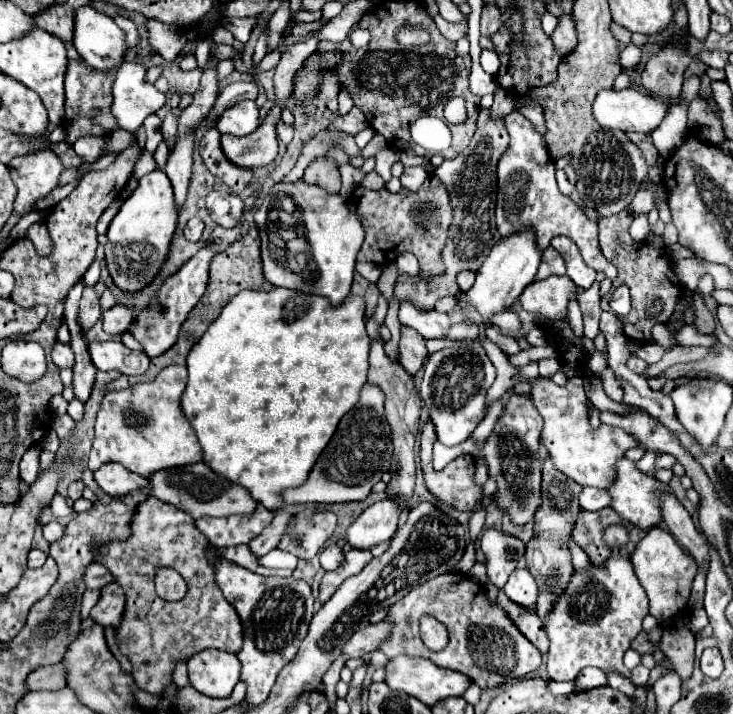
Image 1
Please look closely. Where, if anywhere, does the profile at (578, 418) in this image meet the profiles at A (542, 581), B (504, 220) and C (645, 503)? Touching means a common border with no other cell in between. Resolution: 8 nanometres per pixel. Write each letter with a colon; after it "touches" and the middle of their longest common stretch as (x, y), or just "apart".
A: touches (563, 472)
B: apart
C: touches (613, 472)

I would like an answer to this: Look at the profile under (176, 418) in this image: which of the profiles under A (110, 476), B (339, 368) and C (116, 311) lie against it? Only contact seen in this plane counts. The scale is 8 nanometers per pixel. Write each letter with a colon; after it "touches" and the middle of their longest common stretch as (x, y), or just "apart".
A: touches (124, 466)
B: touches (187, 418)
C: apart

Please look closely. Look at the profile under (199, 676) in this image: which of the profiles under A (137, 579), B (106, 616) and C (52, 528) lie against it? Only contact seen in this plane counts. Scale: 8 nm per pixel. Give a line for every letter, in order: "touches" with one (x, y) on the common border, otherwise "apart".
A: touches (214, 648)
B: apart
C: apart

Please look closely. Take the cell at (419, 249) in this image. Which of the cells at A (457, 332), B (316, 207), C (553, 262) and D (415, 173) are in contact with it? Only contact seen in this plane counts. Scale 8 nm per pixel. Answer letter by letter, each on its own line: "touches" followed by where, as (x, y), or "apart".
A: apart
B: touches (361, 225)
C: apart
D: touches (415, 190)

